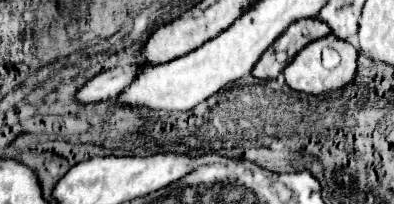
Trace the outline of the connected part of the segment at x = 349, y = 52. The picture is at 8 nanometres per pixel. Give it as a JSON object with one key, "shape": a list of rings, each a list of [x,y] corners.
{"shape":[[[328,34],[320,40],[310,42],[306,48],[302,48],[294,60],[284,68],[286,84],[298,92],[306,94],[322,94],[330,90],[338,90],[354,80],[354,70],[356,70],[356,48],[342,38],[336,38],[334,34]]]}

